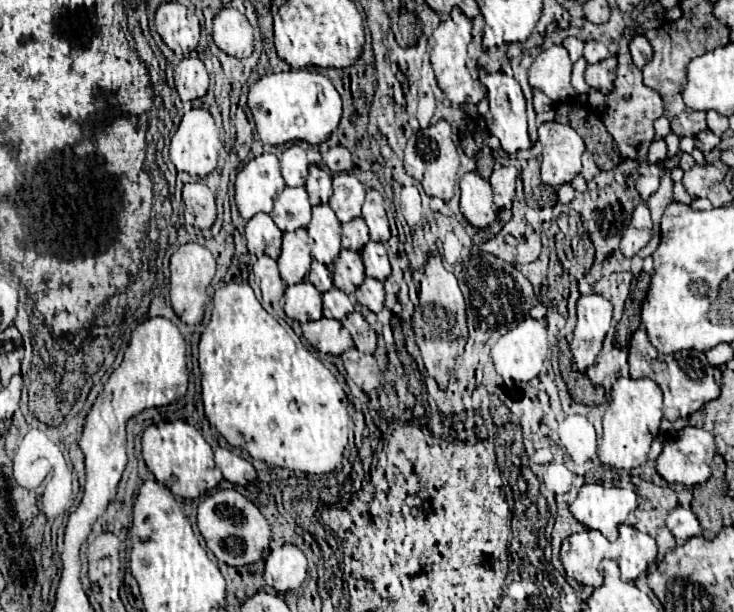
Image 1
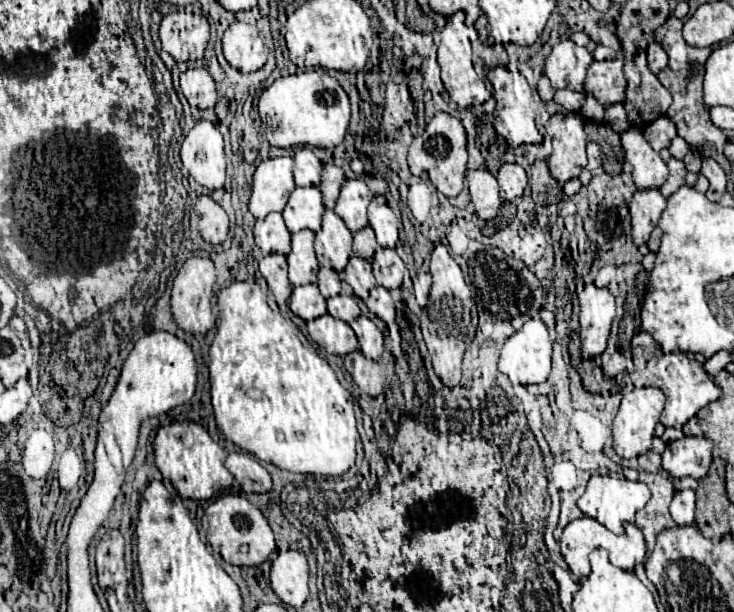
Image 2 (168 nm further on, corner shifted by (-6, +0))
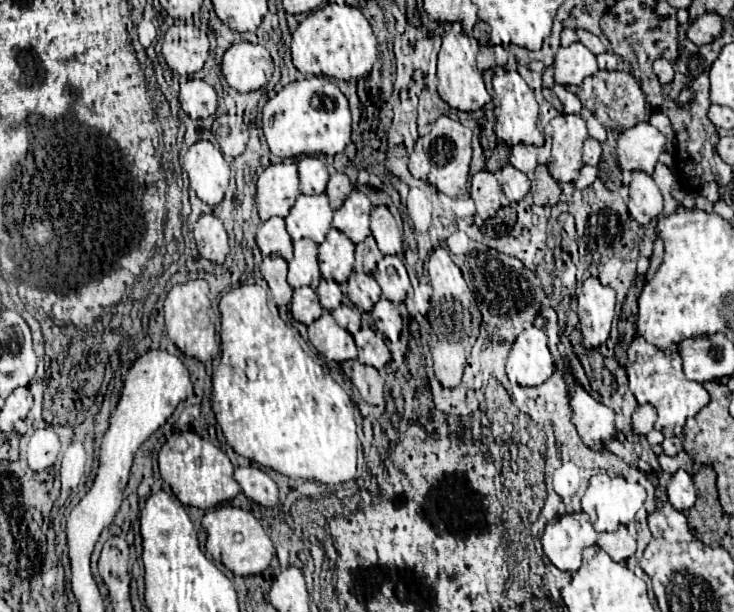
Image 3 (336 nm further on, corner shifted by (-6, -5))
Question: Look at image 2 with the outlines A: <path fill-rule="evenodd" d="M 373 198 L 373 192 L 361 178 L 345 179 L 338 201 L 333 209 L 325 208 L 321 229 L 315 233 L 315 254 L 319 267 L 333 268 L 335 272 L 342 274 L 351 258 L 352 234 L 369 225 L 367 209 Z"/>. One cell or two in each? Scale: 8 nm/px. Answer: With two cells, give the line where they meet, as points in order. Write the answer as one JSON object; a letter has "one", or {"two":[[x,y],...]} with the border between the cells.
{"A":{"two":[[333,208],[333,211],[352,232]]}}

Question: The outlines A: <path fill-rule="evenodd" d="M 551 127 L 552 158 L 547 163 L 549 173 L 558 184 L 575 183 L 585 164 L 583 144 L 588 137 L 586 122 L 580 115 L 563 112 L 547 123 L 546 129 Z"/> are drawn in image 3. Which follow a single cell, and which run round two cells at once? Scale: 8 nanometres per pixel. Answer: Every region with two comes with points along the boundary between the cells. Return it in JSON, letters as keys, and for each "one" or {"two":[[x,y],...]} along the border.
{"A":"one"}

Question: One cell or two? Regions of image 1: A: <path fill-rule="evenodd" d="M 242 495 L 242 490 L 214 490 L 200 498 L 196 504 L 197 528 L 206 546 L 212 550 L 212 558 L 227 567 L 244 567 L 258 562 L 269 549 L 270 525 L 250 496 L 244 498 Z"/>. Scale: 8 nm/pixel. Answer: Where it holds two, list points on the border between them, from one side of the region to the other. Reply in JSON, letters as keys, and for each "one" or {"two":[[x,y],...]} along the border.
{"A":"one"}

